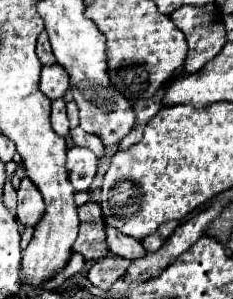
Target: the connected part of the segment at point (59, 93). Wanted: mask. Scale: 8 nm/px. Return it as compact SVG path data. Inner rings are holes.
M59 64L43 66L43 72L41 72L41 92L49 100L63 98L67 88L69 88L69 76L65 74L65 68L61 68Z

